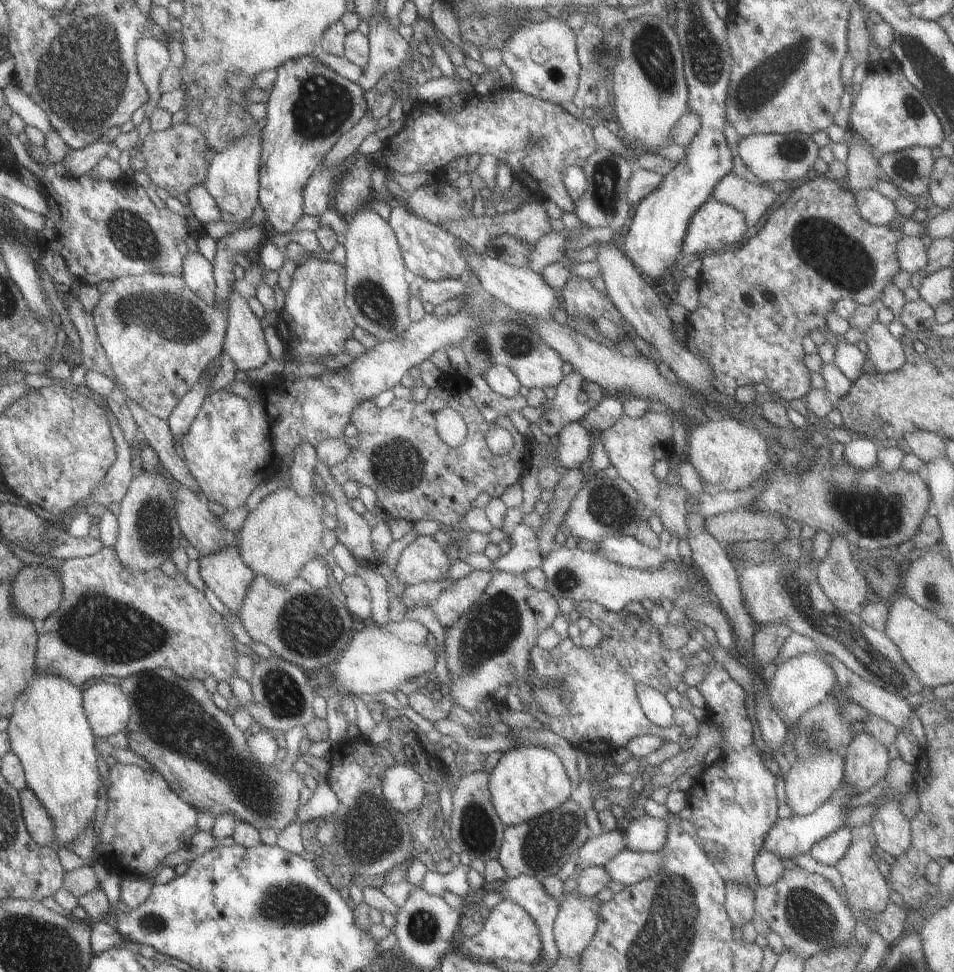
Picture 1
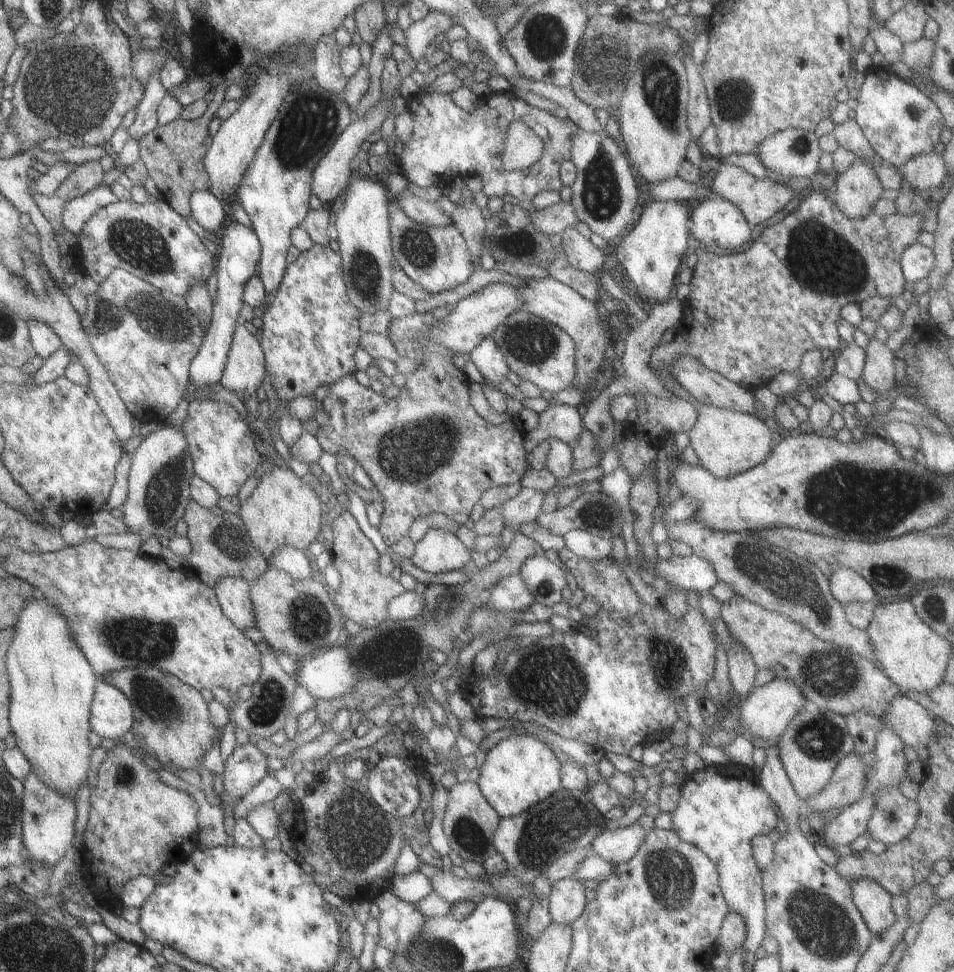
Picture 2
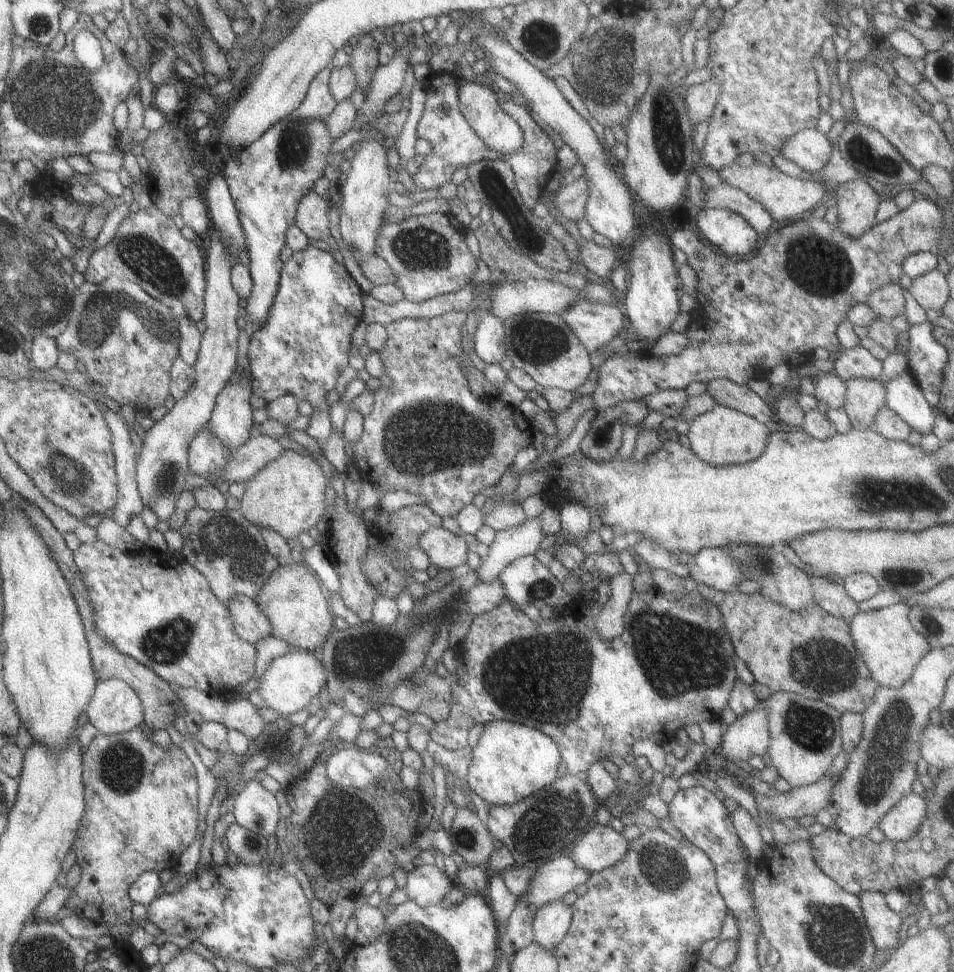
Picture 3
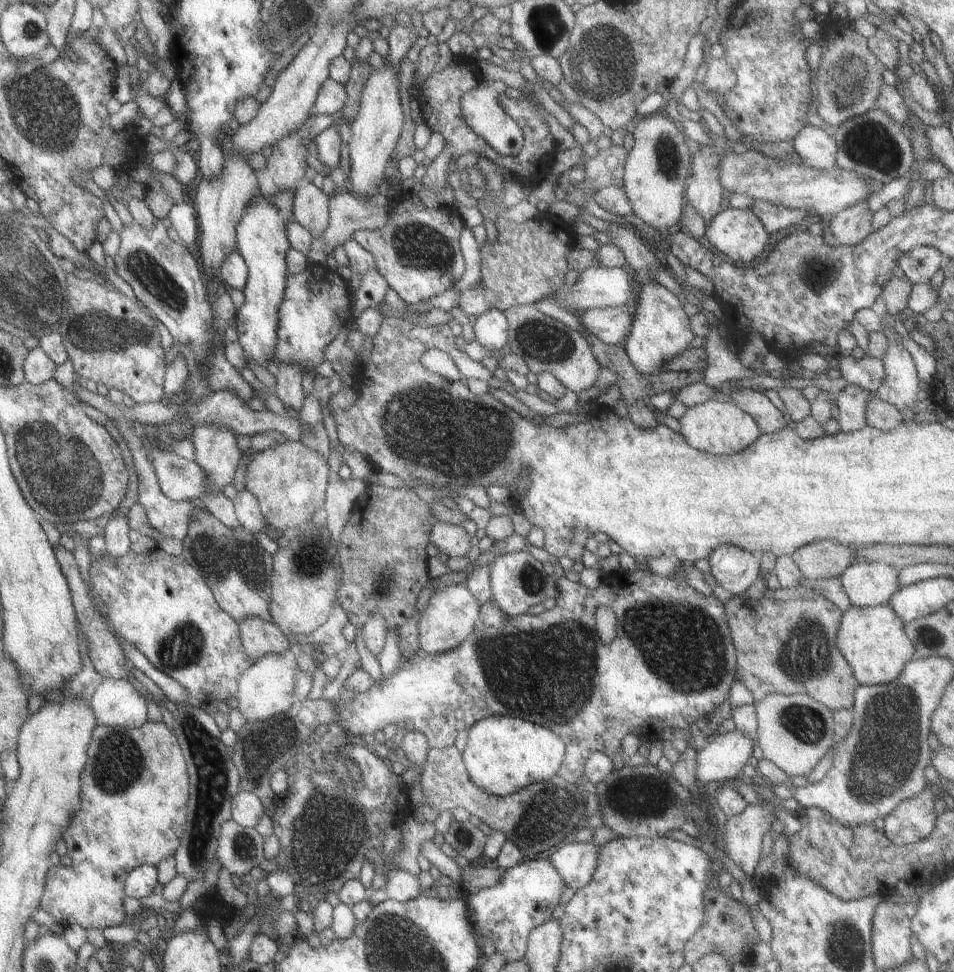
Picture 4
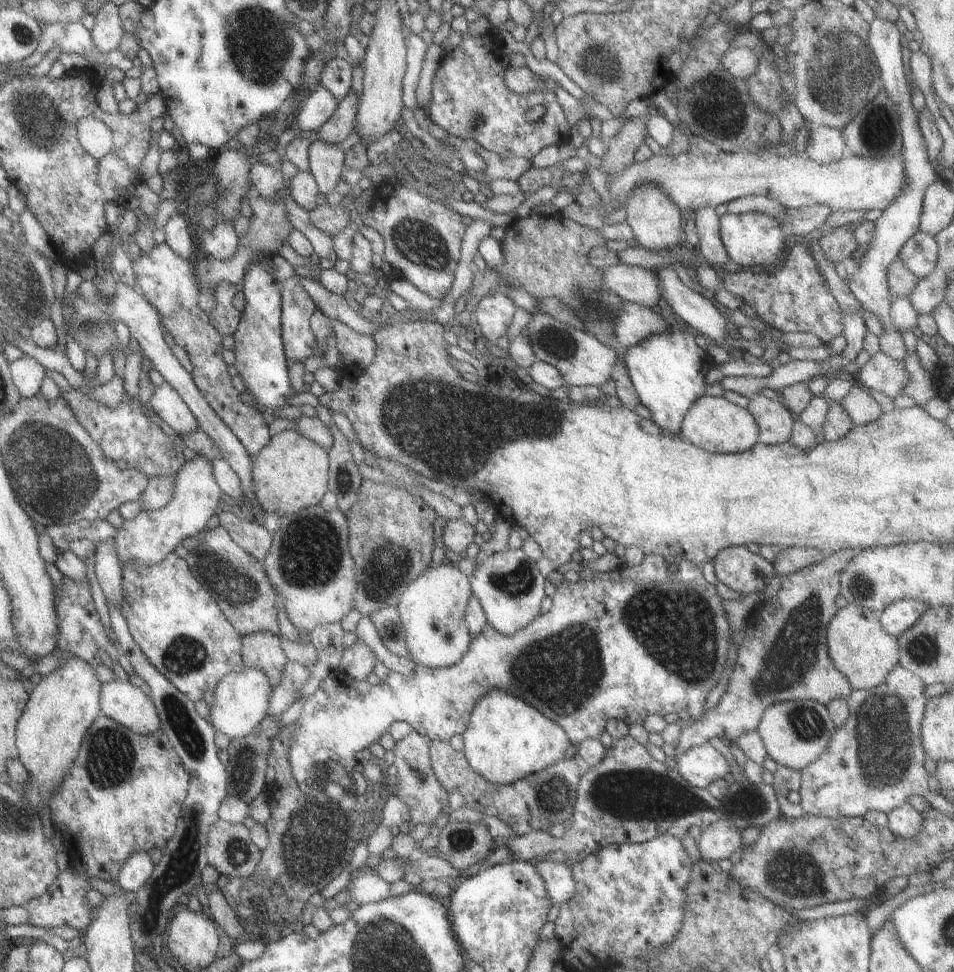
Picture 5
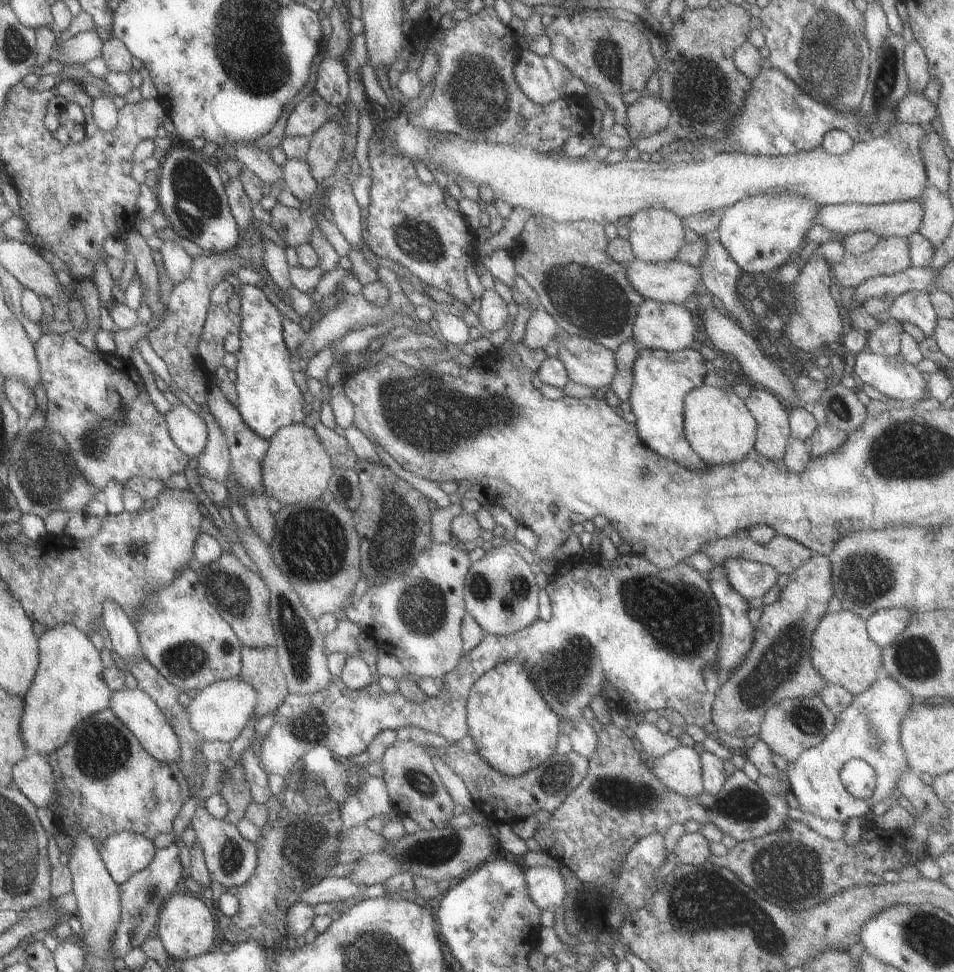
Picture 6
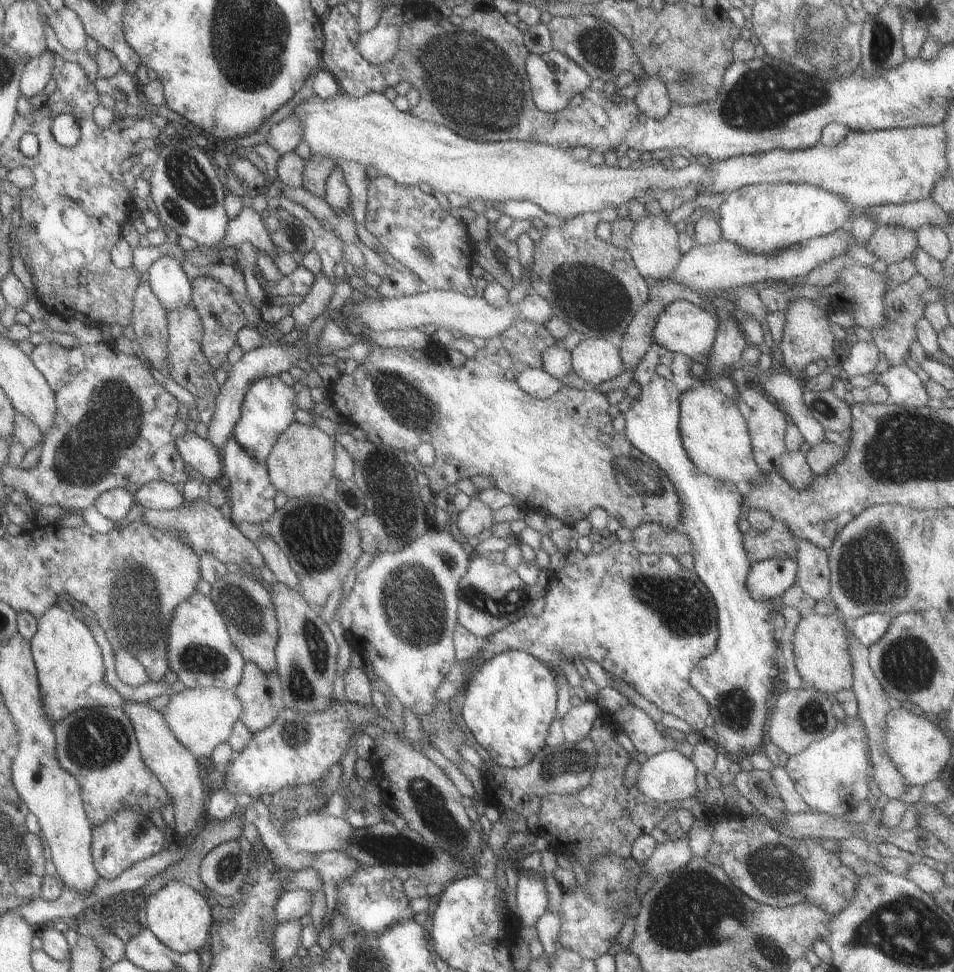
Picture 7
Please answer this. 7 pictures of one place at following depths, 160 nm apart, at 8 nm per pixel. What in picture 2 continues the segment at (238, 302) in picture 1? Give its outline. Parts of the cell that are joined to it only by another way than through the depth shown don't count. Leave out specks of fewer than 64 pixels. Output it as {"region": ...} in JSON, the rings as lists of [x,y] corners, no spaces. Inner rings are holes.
{"region":[[[241,320],[236,323],[219,382],[223,388],[236,395],[255,394],[266,372],[259,341],[258,336],[242,325]]]}

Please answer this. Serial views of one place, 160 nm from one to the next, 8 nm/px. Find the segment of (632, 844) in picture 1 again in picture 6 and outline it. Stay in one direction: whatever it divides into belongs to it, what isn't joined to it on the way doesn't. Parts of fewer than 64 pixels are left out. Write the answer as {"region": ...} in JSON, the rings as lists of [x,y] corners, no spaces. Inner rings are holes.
{"region":[[[537,865],[522,872],[528,897],[542,911],[560,910],[566,897],[563,879],[555,867]]]}

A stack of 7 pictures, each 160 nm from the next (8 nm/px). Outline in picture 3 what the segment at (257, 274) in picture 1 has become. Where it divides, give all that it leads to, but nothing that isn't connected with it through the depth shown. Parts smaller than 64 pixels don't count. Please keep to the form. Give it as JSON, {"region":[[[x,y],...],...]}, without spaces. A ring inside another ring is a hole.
{"region":[[[109,275],[99,284],[84,282],[75,287],[68,315],[66,326],[54,338],[56,348],[72,354],[81,370],[103,388],[104,396],[109,401],[119,406],[126,404],[135,413],[142,411],[147,414],[155,406],[163,405],[164,398],[169,394],[169,370],[178,357],[180,335],[176,318],[170,315],[170,310],[163,303],[149,296],[133,281]]]}

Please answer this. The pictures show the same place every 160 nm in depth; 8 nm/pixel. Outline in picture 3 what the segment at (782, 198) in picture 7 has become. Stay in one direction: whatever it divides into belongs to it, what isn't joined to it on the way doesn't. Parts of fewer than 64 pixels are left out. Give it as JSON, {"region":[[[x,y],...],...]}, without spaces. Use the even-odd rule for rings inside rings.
{"region":[[[721,208],[700,210],[695,224],[705,242],[731,258],[746,258],[762,238],[739,214]]]}

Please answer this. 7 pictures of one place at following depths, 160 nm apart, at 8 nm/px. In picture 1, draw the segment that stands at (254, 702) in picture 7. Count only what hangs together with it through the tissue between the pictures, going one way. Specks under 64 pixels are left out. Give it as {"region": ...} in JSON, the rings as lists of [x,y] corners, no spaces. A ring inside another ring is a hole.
{"region":[[[223,547],[197,558],[199,576],[229,612],[236,612],[254,574],[243,564],[238,550]]]}

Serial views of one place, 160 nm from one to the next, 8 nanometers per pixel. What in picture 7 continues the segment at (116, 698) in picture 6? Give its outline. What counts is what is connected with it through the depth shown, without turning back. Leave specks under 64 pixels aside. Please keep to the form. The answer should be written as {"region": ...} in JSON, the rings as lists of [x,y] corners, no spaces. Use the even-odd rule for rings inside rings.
{"region":[[[125,701],[121,708],[125,716],[131,720],[141,762],[167,792],[170,805],[173,807],[174,830],[184,836],[193,833],[196,826],[205,820],[204,806],[209,796],[203,770],[199,768],[196,759],[176,742],[159,712],[149,708],[145,703],[133,701]]]}

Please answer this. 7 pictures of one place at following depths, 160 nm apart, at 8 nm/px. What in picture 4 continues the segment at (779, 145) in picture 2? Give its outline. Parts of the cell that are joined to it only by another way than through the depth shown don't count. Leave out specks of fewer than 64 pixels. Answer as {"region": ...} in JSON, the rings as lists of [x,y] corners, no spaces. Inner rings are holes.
{"region":[[[807,124],[790,142],[797,157],[806,166],[816,170],[835,166],[837,146],[826,131]]]}

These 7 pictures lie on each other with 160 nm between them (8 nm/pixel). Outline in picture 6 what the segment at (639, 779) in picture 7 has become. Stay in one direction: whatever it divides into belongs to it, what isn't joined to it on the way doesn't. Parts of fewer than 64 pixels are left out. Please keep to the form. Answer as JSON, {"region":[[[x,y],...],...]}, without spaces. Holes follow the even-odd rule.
{"region":[[[680,745],[656,759],[649,759],[648,769],[666,789],[690,797],[702,791],[699,747]]]}

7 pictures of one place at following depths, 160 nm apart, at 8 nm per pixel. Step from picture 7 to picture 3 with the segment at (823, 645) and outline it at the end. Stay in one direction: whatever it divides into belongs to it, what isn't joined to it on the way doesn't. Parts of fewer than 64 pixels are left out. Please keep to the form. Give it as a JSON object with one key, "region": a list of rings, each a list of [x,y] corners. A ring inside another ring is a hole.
{"region":[[[897,602],[885,608],[859,611],[855,616],[851,616],[846,625],[857,658],[863,662],[873,682],[877,682],[880,687],[902,686],[913,672],[919,658],[929,652],[923,635],[919,635],[919,632],[909,626],[908,607],[904,602]]]}

